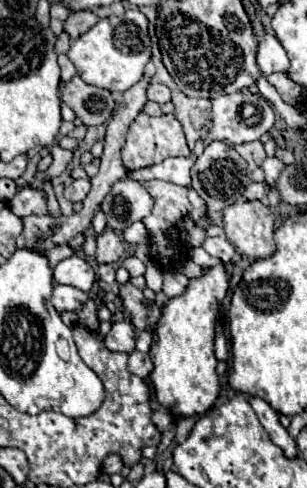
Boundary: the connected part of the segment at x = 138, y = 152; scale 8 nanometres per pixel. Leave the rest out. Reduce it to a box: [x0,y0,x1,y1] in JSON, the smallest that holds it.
[122,111,190,171]

